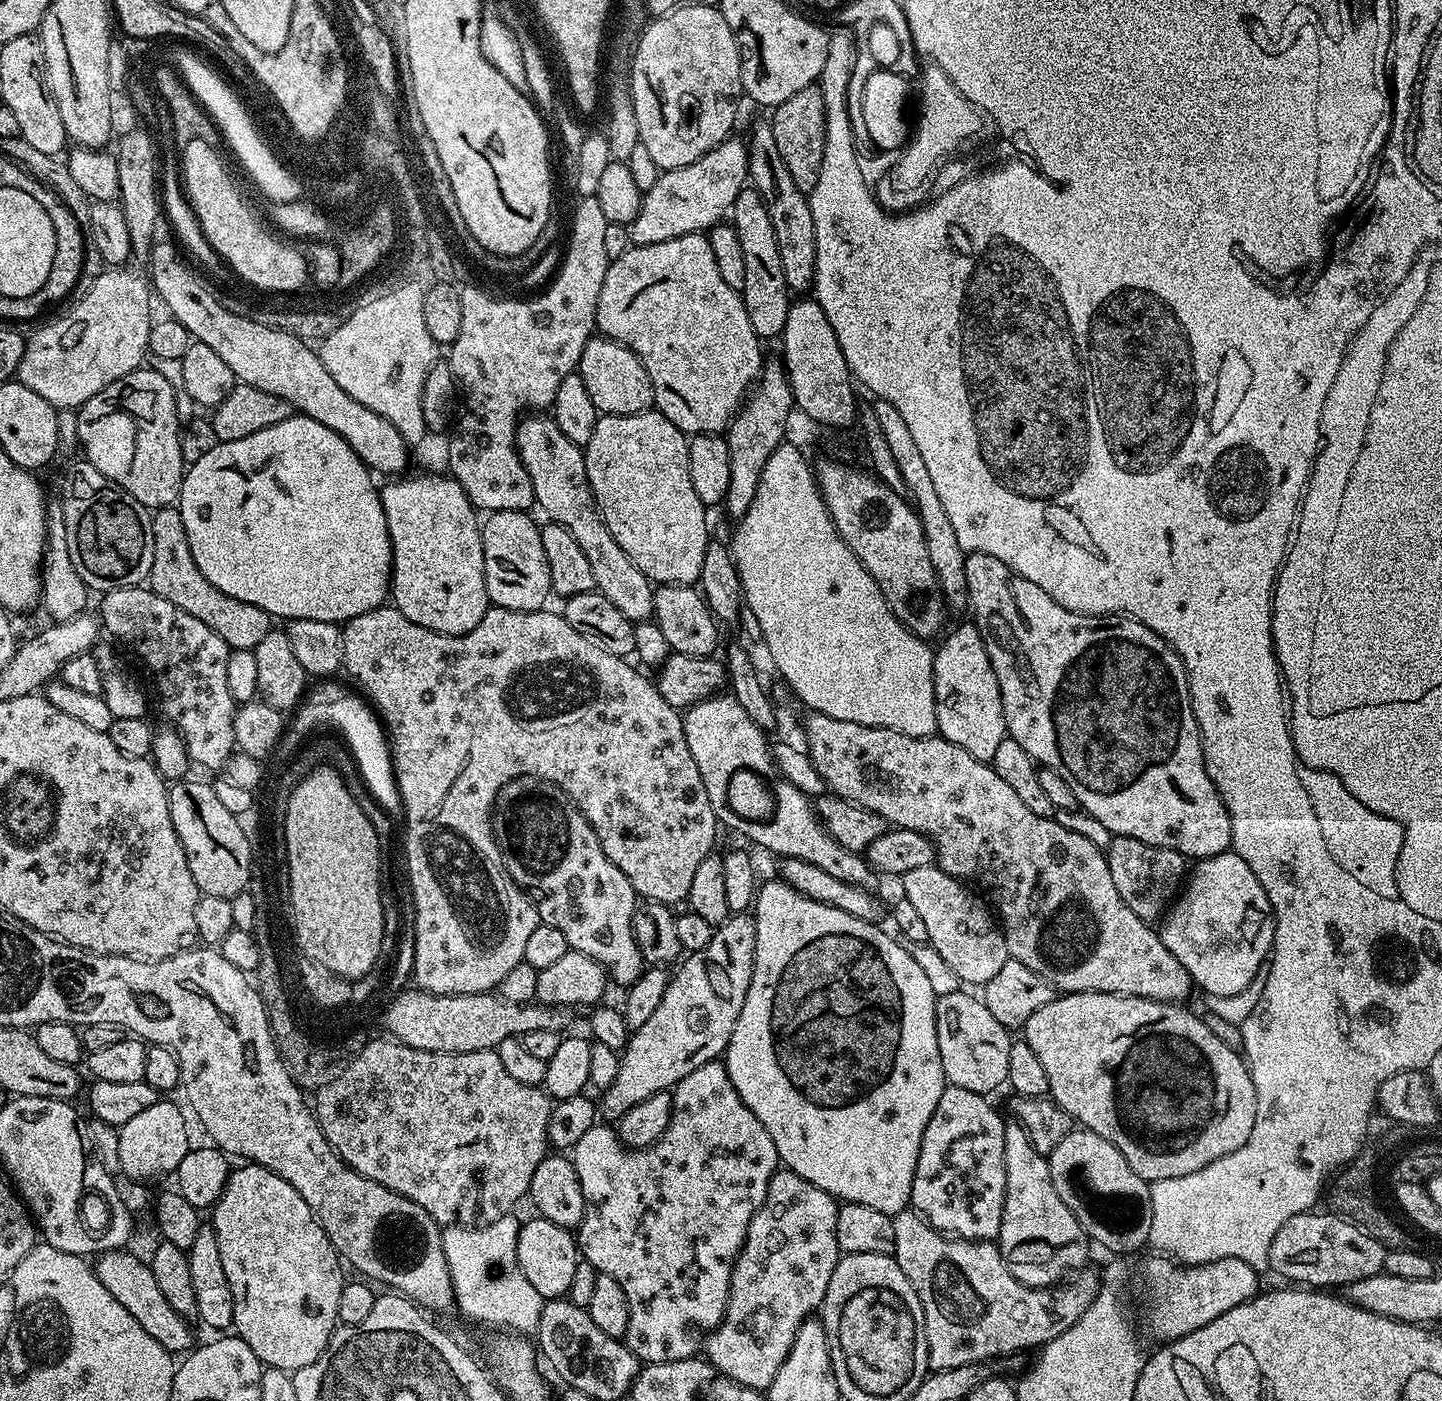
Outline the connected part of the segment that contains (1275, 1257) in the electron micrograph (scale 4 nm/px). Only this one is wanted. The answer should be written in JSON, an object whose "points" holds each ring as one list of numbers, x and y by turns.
{"points":[[1320,1211,1298,1214,1278,1230,1268,1255,1271,1271,1285,1276,1285,1281,1316,1290,1336,1290,1339,1284,1347,1286,1384,1271,1383,1244,1344,1217]]}

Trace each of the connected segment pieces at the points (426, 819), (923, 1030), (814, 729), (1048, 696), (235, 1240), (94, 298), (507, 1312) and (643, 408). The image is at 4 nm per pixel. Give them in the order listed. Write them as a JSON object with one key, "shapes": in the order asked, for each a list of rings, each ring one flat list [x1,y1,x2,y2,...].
{"shapes":[[[381,606,370,610,366,614,358,614,354,619,347,621,342,628,344,638,343,671,345,673,348,671,364,687,365,693,363,692,363,695,370,701,371,707,375,709,383,723,384,730,387,733,388,745,391,748,396,784,401,794,401,802,403,804,402,816,403,819,408,819,408,833,404,836,404,848,408,851,408,884,412,887,412,904,416,907,416,920,414,919,416,941,414,942,412,970,415,987,425,992,433,992,439,996,457,996,458,994,474,994,475,996,479,996,499,989,502,978,506,978,506,974,510,974,510,970,514,970,514,966,518,966,523,961,526,954,526,942,530,942,530,934,534,934,534,930,542,922,540,915,536,913,535,904,528,899,527,892,514,882,514,878,510,878,510,874,502,862,502,854,496,845,496,836,492,833,492,809,496,807,496,796,502,790,502,786,506,786,514,778,518,778,519,776,538,776,542,780,551,780,553,784,557,784,578,806,578,810,582,810,582,814,590,822,590,826,594,826,594,832,598,834,598,842,602,842,602,850,606,854,606,858,610,858,610,862,614,862,614,866,618,866,618,870,622,870,622,874,626,874,626,878,630,878,630,886,634,886,637,897,643,898,645,901,667,904,669,906,676,906,679,900,680,903,687,901,690,894,690,886,694,883,694,873,698,871,698,866,701,864,702,858,713,855,715,849,712,847,716,844,718,821,714,810,710,806,710,798,706,794,706,786,702,786,702,774,698,774,698,762,694,762,694,754,690,754,690,746,686,746,686,734,684,733,684,721,681,713,677,709,672,708,670,702,666,702,666,698,662,698,662,694,656,689,655,683,651,679,647,680,639,672,641,669,635,663,629,662,623,656,606,654,606,650,601,650,599,646,594,646,594,642,586,642,586,638,582,638,582,634,578,634,578,630,574,630,574,626,570,626,570,622,566,622,566,618,559,611,548,611,519,612,518,610,506,610,505,608,492,606,489,607,488,613,486,613,482,618,482,622,474,630,470,630,461,636,447,636,441,632,426,630,426,626,418,626,418,622,410,622,410,618,406,618,406,614,402,614,394,606]],[[779,878,768,880,765,884,763,881,759,885,754,901,754,919,756,953,750,990,742,1006,742,1014,734,1026,734,1034,730,1034,726,1053,730,1082,734,1082,742,1102,746,1102,758,1122,766,1126,780,1155,780,1164,787,1171,806,1178,806,1182,826,1190,837,1201,862,1202,862,1206,871,1206,872,1209,882,1210,882,1214,893,1217,909,1207,922,1134,946,1087,936,1033,937,989,932,989,932,980,928,977,927,970,907,952,909,949,895,935,887,936,883,927,867,924,829,904,806,898,791,884,786,884]],[[812,712,805,718,804,736,808,739,808,744,806,743,808,756,814,762,818,774,824,779,824,785,831,795,840,796,843,800,849,800,878,814,893,828,914,830,918,834,930,837,936,848,936,864,941,870,961,882,971,882,981,893,988,892,987,899,989,901,996,900,994,908,1002,921,1009,957,1022,962,1022,966,1034,970,1034,974,1038,974,1047,984,1052,985,1057,993,1109,992,1119,996,1137,996,1147,1000,1161,1000,1163,1004,1171,1004,1184,1002,1184,999,1194,992,1190,974,1184,969,1182,962,1178,962,1178,958,1174,958,1174,954,1170,954,1170,950,1166,950,1166,946,1160,940,1159,931,1142,918,1138,918,1138,914,1134,914,1134,910,1130,910,1130,906,1126,906,1126,902,1122,902,1122,894,1118,894,1118,890,1114,886,1114,878,1110,878,1110,866,1105,849,1090,842,1082,834,1066,829,1055,818,1042,818,1038,814,1034,814,1034,810,1022,806,1018,794,1014,794,1014,789,1007,782,1002,782,1002,778,998,778,991,763,966,754,966,750,954,746,939,734,911,736,889,728,871,728,862,726,858,722,842,722,838,718,830,718,821,712]],[[969,552,965,555,964,561,968,603,973,616,971,619,980,629,986,652,990,654,990,664,994,666,994,674,998,677,998,688,1002,690,1002,710,1006,718,1008,735,1014,738,1014,742,1018,742,1018,746,1022,746,1022,750,1026,750,1026,754,1030,754,1030,758,1036,761,1037,765,1054,770,1054,774,1058,774,1058,778,1062,778,1062,782,1066,782,1066,786,1074,790,1074,798,1078,798,1080,808,1098,822,1102,822,1113,837,1138,838,1150,846,1178,850,1186,858,1217,856,1229,851,1232,846,1230,814,1214,782,1210,782,1210,774,1206,774,1204,747,1200,741,1198,722,1194,718,1188,675,1179,652,1175,652,1157,632,1130,616,1123,614,1083,616,1081,612,1071,612,1058,606,1058,602,1054,602,1054,598,1050,598,1050,594,1046,594,1042,586,1034,586,1034,582,1022,578,1014,570,1010,570,1010,566,998,562,998,558,990,554]],[[244,1162,239,1166,229,1171,226,1186,210,1209,210,1227,218,1238,222,1270,226,1270,226,1282,230,1282,234,1298,232,1328,254,1350,261,1365,295,1374,320,1357,338,1327,338,1302,346,1283,345,1265,326,1230,322,1230,310,1206,306,1206,306,1198,286,1178,278,1178,278,1174,260,1164]],[[112,266,101,271,91,281,92,289,81,298,80,304,73,306,72,312,42,325,33,336,27,337,22,362,16,367,15,379,30,386,34,394,42,394,42,398,46,398,46,402,50,402,53,408,79,409,80,405,94,398,94,394,98,394,118,378,135,372,145,363,144,356,149,355,150,330,154,323,154,296,150,291,149,281,145,277,143,280,136,272,127,272,128,270,124,266]],[[509,1214,489,1224,465,1226,449,1224,442,1231,442,1250,446,1254,446,1262,452,1279,452,1289,456,1295,454,1304,464,1316,477,1320,480,1324,493,1324,496,1330,511,1330,516,1334,532,1334,540,1327,542,1310,546,1301,518,1266,518,1234,521,1221]],[[593,335,582,350,582,358,578,369,582,382,586,382,586,390,594,402,597,413,606,416,629,416,639,412,647,412,653,407,656,395,652,389,650,378,644,369,644,363,629,350,626,345,610,340,607,336]]]}

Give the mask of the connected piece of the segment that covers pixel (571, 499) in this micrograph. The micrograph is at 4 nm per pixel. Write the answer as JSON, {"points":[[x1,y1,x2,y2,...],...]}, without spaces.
{"points":[[532,414,521,419,516,428,516,448,520,451,520,461,526,466,526,474,530,474,535,503,544,507,551,523,570,530,589,559,590,568,594,570,595,591,610,598,610,603,620,613,626,614,628,620,651,621,654,610,653,581,648,580,646,574,642,574,642,570,638,570,638,566,634,566,634,562,626,558,626,550,622,550,622,546,614,542,614,534,610,534,610,526,606,526,602,518,594,490,588,481,584,448,570,442,570,438,562,434,555,420,544,414]]}

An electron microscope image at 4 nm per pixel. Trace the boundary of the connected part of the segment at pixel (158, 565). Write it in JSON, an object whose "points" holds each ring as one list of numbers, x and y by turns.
{"points":[[179,507,158,508,152,512,152,533,154,534,154,562,150,587,152,591,162,594,166,602,174,602,174,606,186,610,186,614,194,614,198,622,206,622,214,634,218,634,233,650,248,648,254,650,268,632,273,631,274,620,266,610,254,606,250,602,238,602,238,598,230,598,230,594,222,594,218,586,214,586,198,570,198,562,194,562,194,554,190,554,190,542,186,538,186,526,182,526]]}

